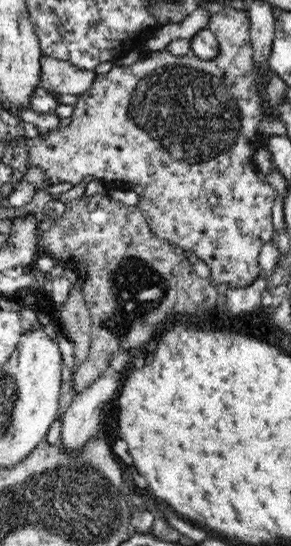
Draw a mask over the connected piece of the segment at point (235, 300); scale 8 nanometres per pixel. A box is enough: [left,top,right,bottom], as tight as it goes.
[225,277,267,316]

